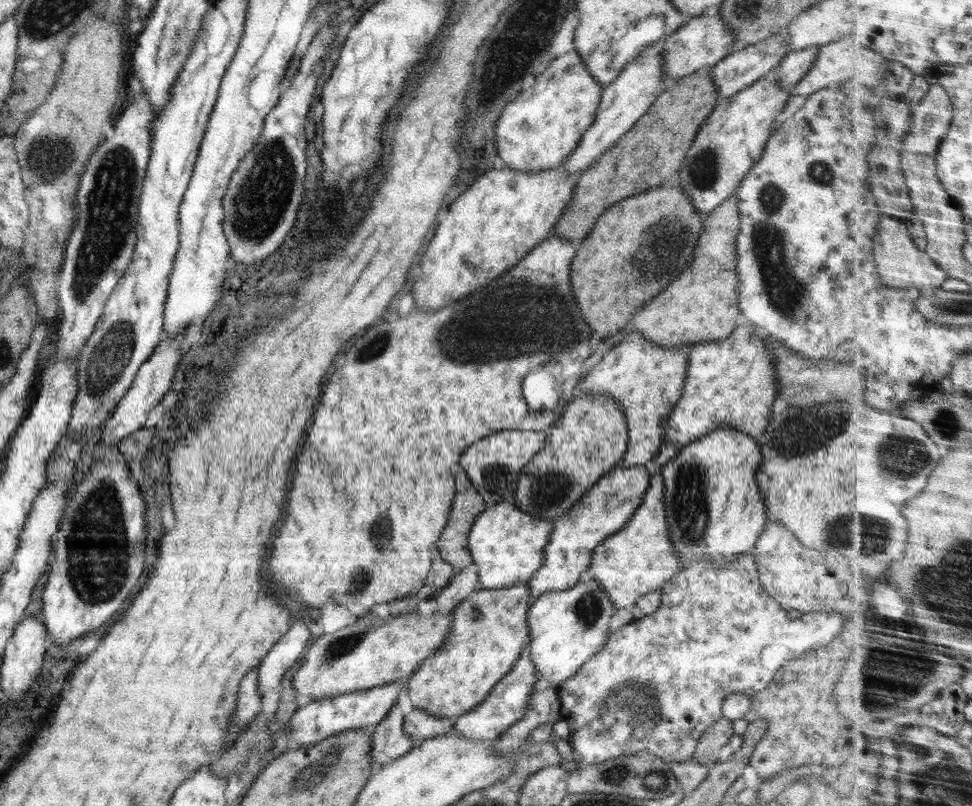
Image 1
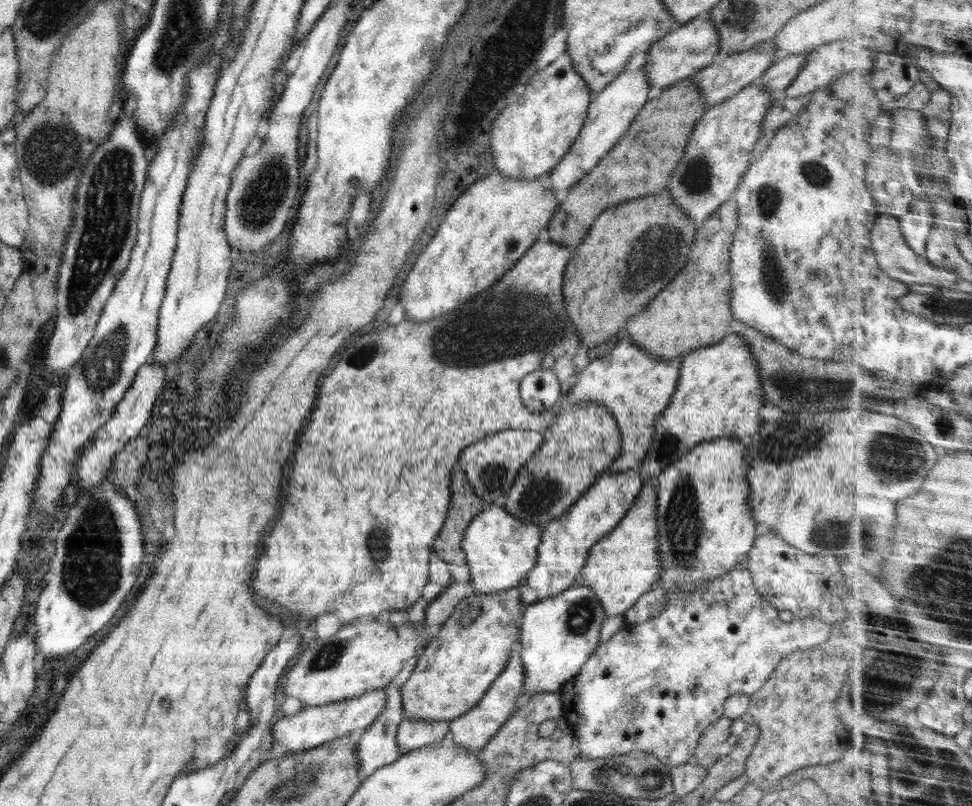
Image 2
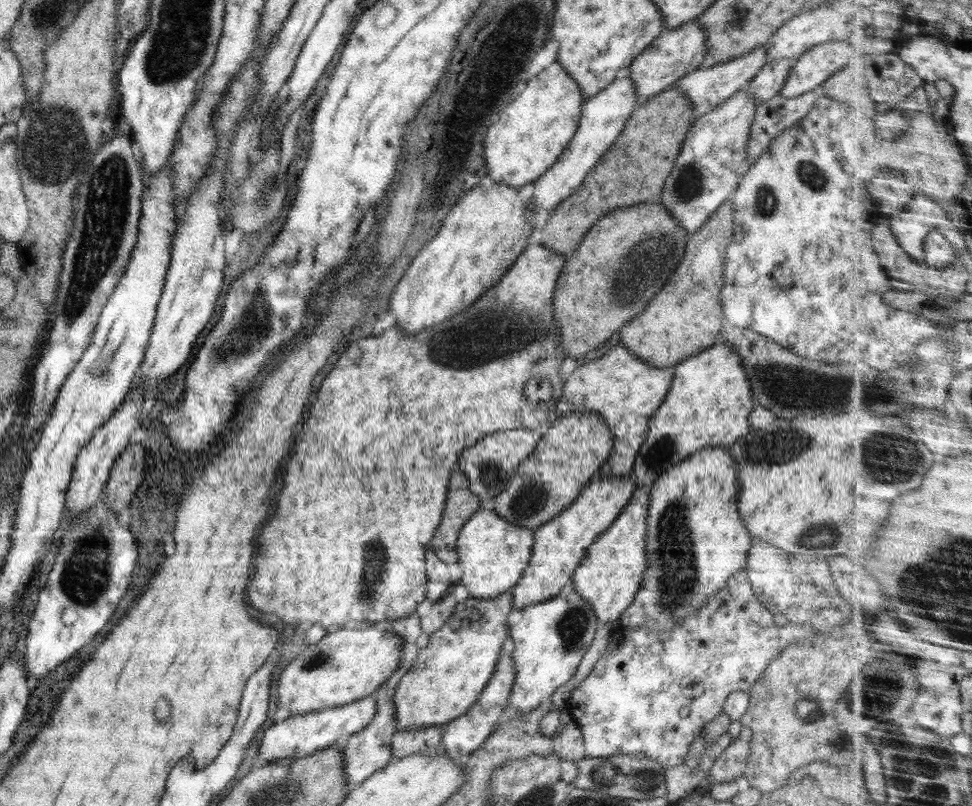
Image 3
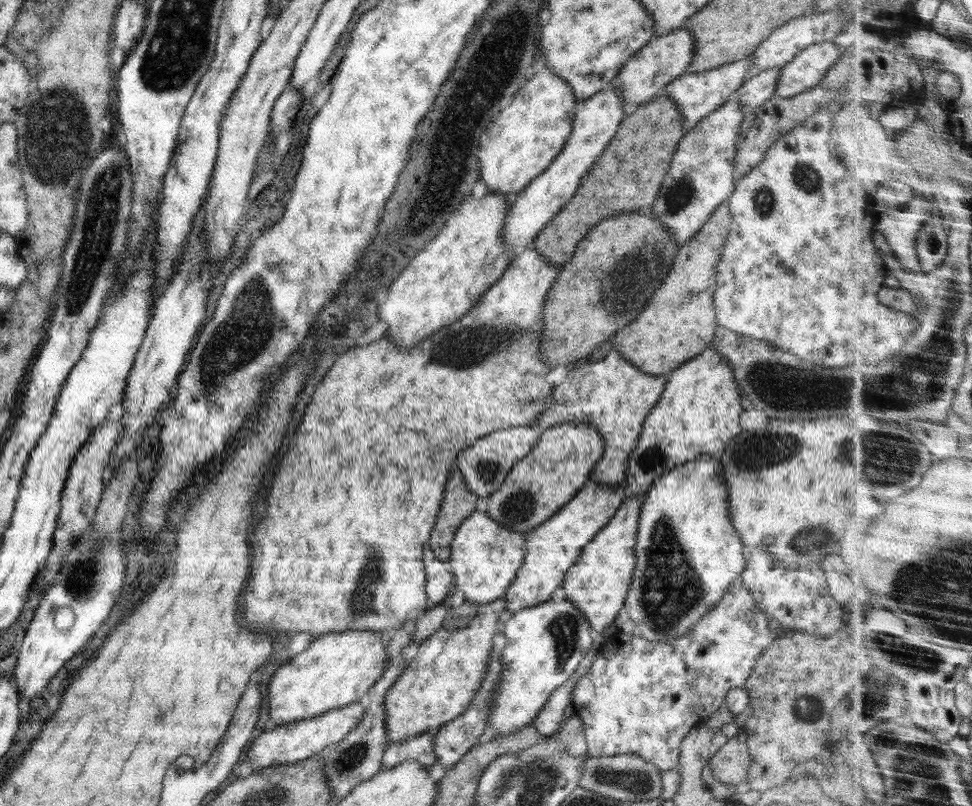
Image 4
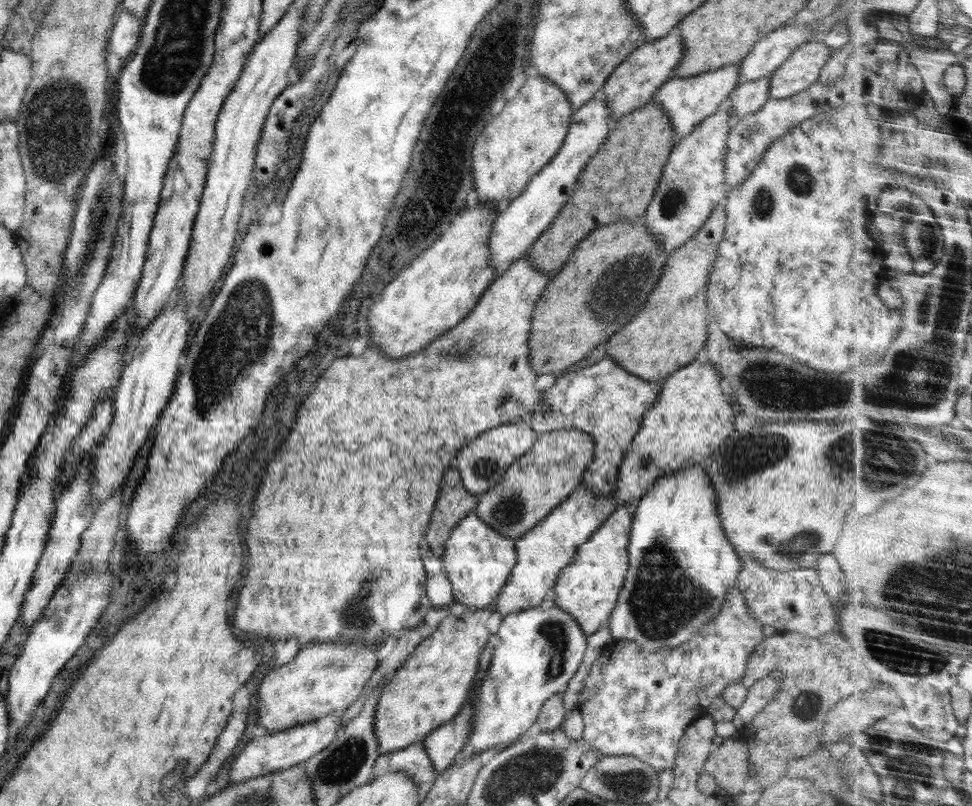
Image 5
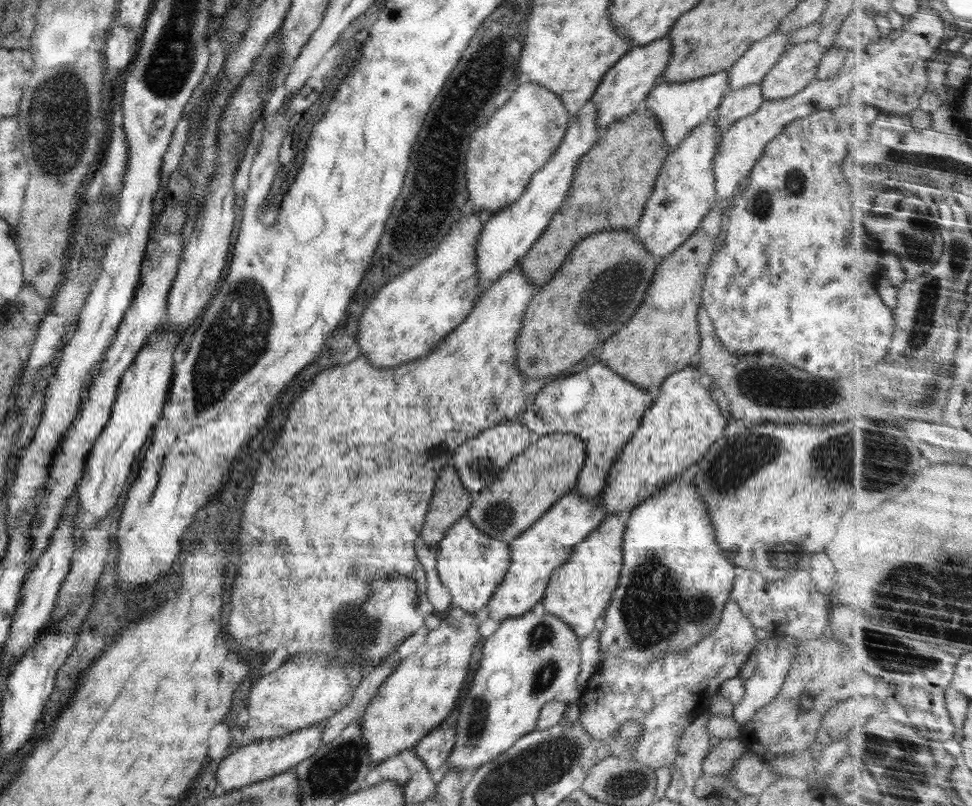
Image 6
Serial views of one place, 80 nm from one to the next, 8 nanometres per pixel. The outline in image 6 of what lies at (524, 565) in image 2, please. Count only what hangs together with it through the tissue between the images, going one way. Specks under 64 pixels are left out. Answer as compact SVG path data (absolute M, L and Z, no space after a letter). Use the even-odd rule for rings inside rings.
M467 515L449 526L435 551L438 576L450 591L451 606L460 606L466 613L477 613L487 606L511 563L508 543L480 532Z

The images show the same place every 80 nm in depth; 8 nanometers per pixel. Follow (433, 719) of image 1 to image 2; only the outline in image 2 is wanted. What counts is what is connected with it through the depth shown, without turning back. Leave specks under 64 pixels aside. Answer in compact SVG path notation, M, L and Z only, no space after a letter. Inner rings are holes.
M404 719L398 727L396 742L401 754L432 746L449 733L449 721Z

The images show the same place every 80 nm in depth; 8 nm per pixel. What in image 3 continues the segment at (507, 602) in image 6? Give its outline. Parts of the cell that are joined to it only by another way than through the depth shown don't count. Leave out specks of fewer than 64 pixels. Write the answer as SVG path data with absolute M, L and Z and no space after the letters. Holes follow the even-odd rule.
M597 474L588 481L566 510L537 527L533 532L534 544L529 565L510 590L513 608L523 609L568 589L571 586L572 573L586 554L588 546L616 520L636 489L636 478L632 475L601 478Z

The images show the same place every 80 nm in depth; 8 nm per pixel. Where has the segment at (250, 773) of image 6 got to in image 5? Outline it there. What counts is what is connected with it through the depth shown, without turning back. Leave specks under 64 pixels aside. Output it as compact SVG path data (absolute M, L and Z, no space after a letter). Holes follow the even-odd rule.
M334 711L314 722L293 726L288 730L274 734L258 732L245 746L244 750L235 756L229 764L228 778L230 782L236 784L277 770L289 769L312 758L317 752L324 750L344 728L344 713L345 711Z

